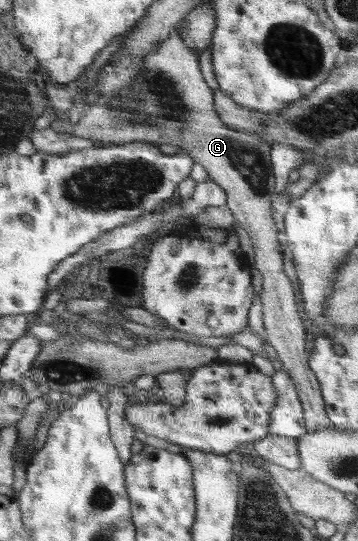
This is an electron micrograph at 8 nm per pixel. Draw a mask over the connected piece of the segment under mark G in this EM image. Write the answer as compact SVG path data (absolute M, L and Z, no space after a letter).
M179 33L161 41L156 54L146 56L143 71L136 74L135 82L123 92L123 114L129 116L129 112L137 110L139 118L145 122L137 130L120 127L120 116L116 116L116 111L110 110L112 104L106 104L102 97L88 106L88 110L84 110L75 125L67 118L56 115L50 128L54 133L68 133L101 142L142 140L157 144L158 139L180 147L196 164L208 171L209 180L226 192L225 205L252 241L255 252L253 266L263 278L261 300L264 337L276 350L282 369L295 383L298 399L303 403L307 432L332 429L333 424L325 409L320 383L308 366L307 330L294 301L294 288L284 273L284 259L279 251L278 240L281 235L272 218L274 210L271 204L275 195L275 177L271 164L272 143L223 123L219 113L215 111L214 90L202 78L199 57L194 49L187 47Z

